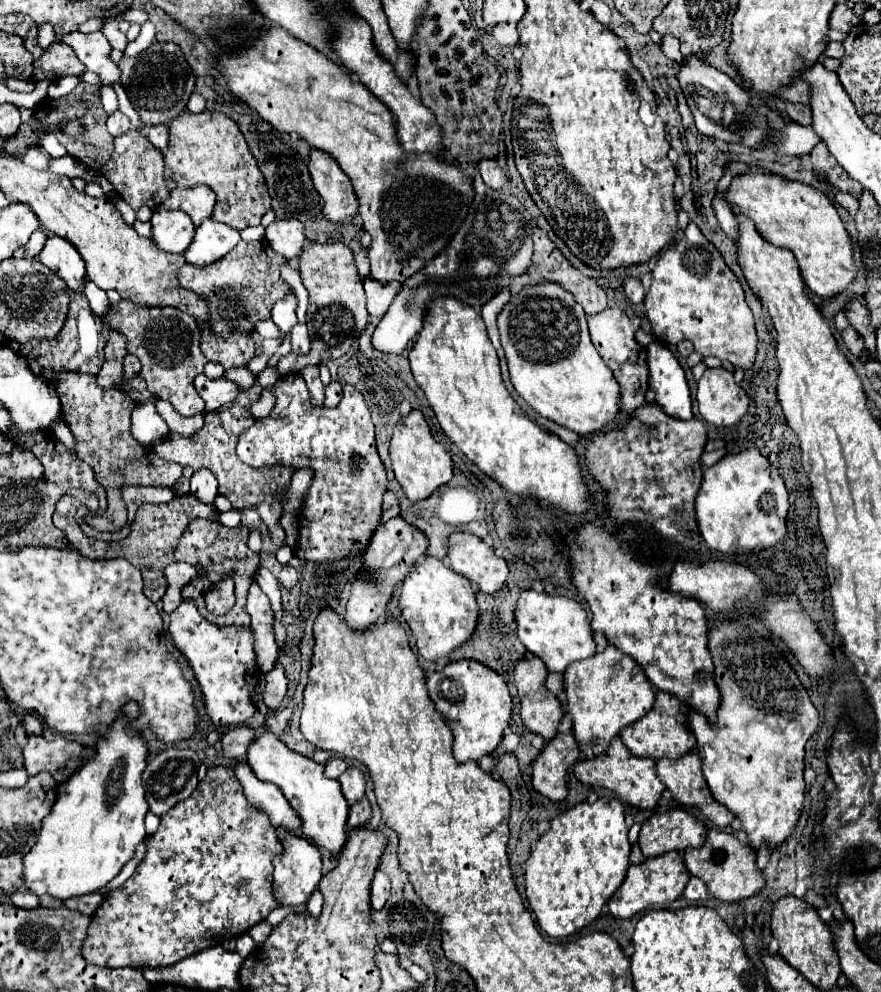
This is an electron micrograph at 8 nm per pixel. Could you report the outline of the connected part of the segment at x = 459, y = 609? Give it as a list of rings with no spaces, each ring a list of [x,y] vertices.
[[[437,557],[421,559],[409,569],[409,575],[405,577],[405,589],[399,595],[399,609],[403,611],[403,619],[415,635],[419,655],[427,661],[447,657],[455,647],[473,635],[477,621],[475,591],[469,579],[445,567],[445,563]]]

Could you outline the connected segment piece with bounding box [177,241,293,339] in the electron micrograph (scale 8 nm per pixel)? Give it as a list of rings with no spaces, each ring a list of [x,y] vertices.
[[[241,241],[233,251],[229,251],[223,259],[197,267],[191,263],[185,263],[179,273],[179,285],[195,291],[197,295],[205,295],[209,315],[211,315],[211,333],[219,339],[227,339],[231,333],[251,335],[255,331],[255,323],[265,321],[271,317],[271,307],[275,301],[285,299],[293,289],[283,281],[281,267],[287,263],[287,259],[271,249],[265,241],[247,243]]]

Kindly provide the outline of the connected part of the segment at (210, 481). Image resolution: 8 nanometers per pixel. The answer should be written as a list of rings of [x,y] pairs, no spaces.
[[[199,469],[191,477],[191,493],[203,503],[213,503],[217,495],[217,481],[209,469]]]

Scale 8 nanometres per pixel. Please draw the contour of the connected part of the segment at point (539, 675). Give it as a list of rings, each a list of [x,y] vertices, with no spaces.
[[[523,657],[515,663],[513,677],[519,697],[529,699],[529,703],[521,703],[523,725],[549,741],[557,733],[563,709],[559,699],[545,687],[547,667],[539,661],[539,657]]]

